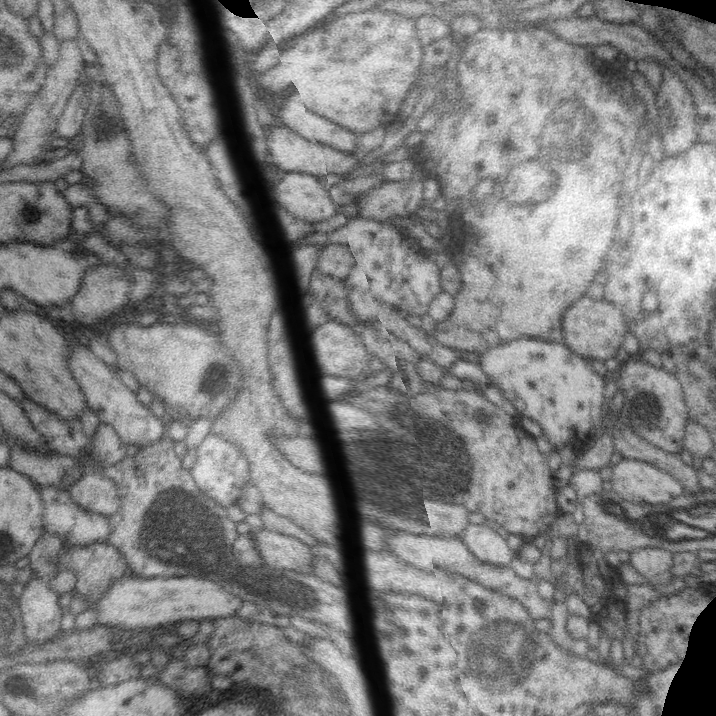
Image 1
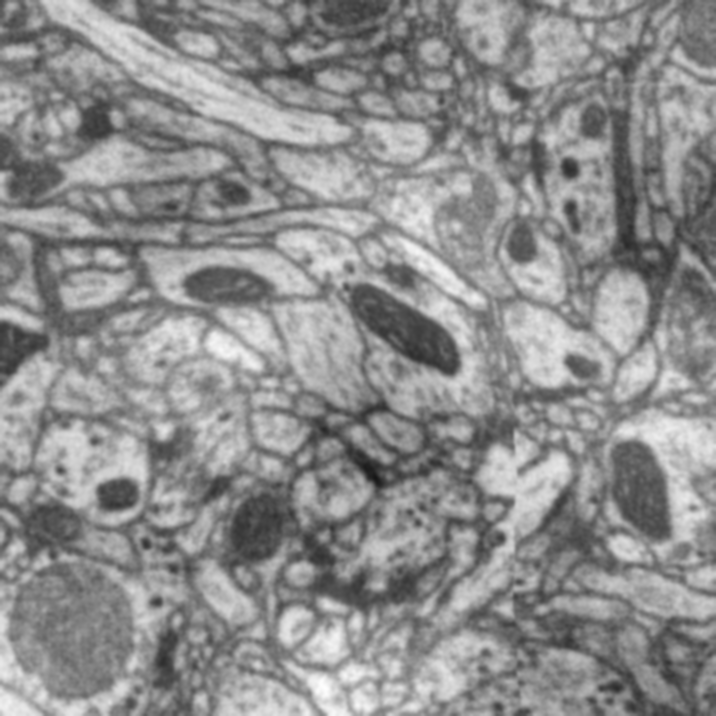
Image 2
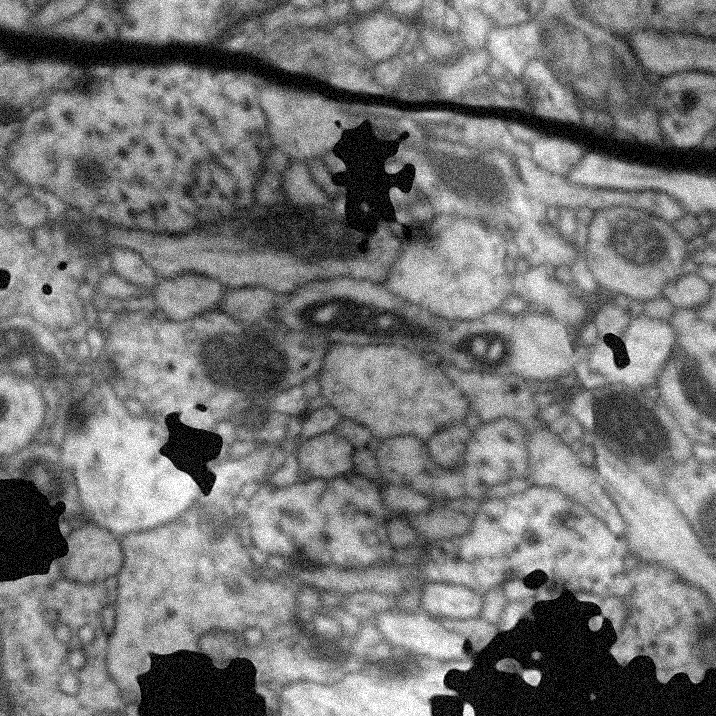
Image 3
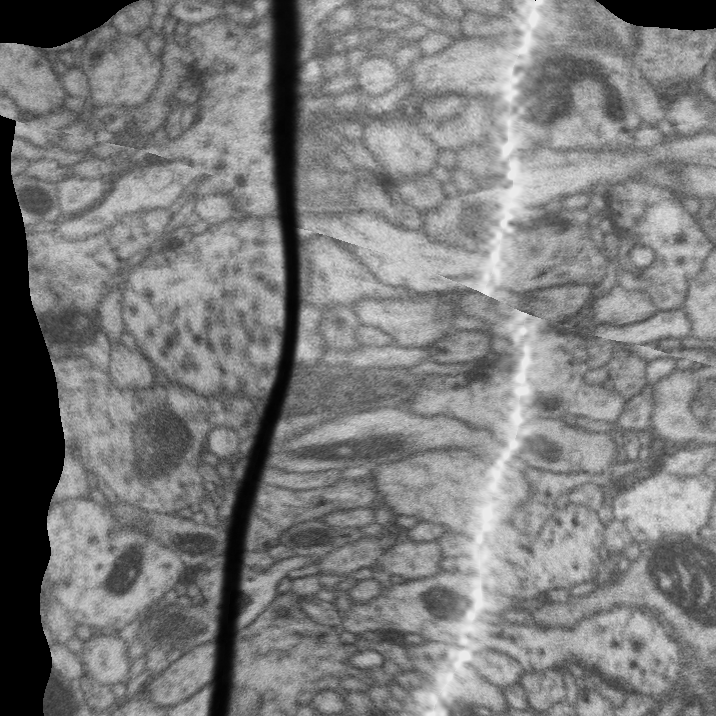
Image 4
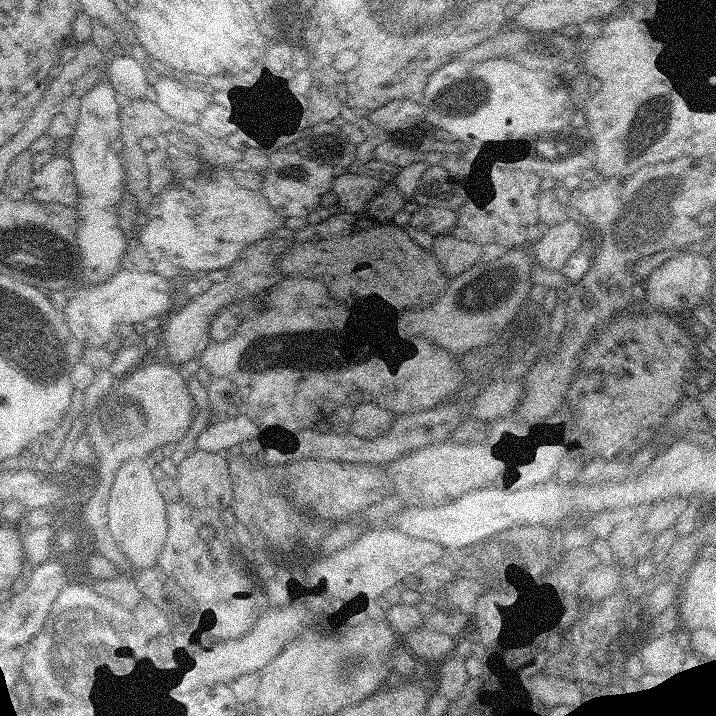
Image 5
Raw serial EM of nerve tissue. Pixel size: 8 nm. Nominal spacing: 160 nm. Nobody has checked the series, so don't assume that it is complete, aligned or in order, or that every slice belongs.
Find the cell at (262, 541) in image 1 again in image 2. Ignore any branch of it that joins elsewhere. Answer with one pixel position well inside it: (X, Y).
(333, 176)

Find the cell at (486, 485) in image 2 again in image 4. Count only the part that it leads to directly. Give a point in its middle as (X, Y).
(657, 505)

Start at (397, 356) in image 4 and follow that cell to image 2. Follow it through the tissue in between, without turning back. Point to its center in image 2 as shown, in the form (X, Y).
(237, 197)

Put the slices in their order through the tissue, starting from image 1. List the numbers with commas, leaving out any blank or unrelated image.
1, 3, 4, 5, 2

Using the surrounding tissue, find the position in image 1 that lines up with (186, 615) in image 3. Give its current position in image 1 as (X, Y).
(541, 229)

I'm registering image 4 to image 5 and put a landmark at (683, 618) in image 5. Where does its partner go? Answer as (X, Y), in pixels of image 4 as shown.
(174, 72)

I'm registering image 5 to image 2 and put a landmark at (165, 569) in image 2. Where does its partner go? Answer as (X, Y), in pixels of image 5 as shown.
(370, 80)

